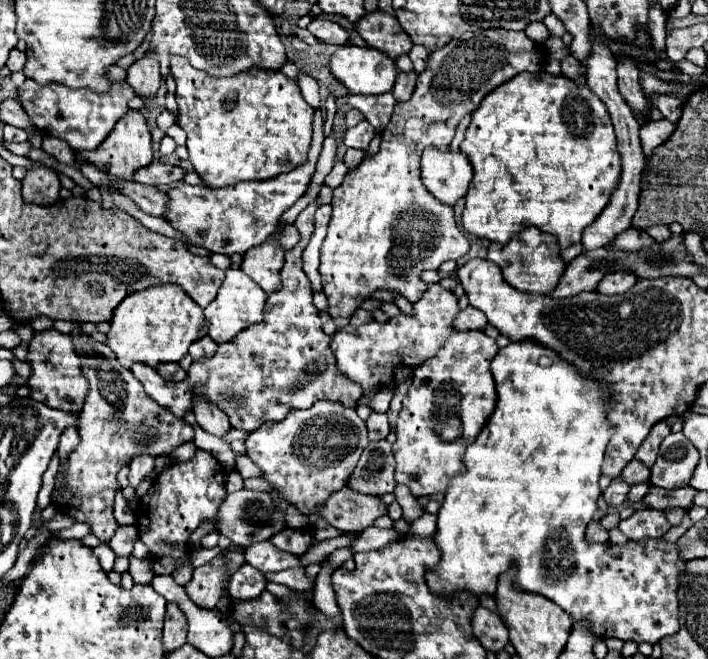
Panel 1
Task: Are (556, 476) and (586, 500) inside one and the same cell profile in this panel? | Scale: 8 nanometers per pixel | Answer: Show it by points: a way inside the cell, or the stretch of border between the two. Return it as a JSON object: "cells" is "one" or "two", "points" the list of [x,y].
{"cells":"one","points":[[572,488]]}

